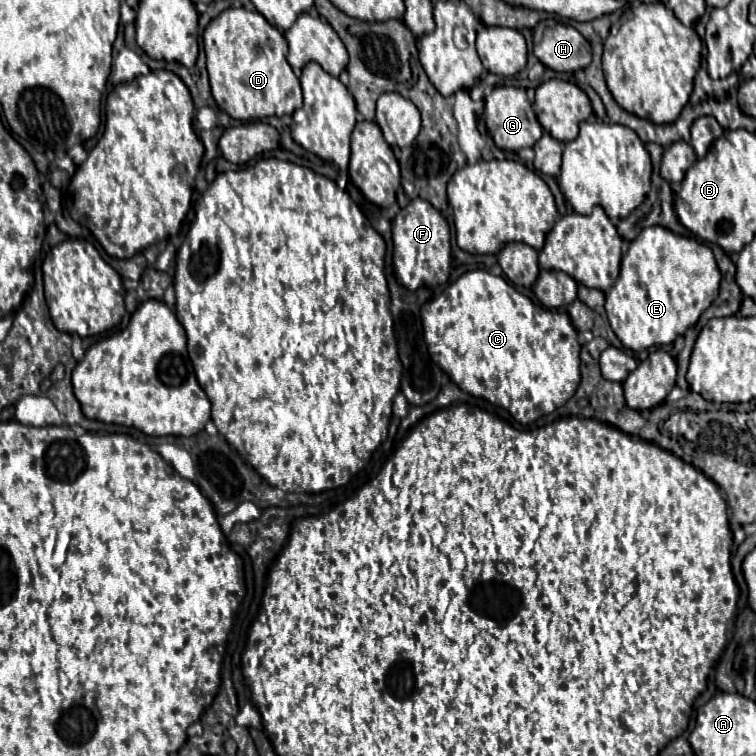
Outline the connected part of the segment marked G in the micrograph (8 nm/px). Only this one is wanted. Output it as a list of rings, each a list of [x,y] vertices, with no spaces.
[[[495,88],[487,98],[485,98],[485,124],[487,124],[487,130],[493,138],[493,142],[497,144],[497,148],[501,150],[521,150],[521,148],[527,148],[527,146],[533,146],[541,134],[543,134],[543,128],[531,108],[531,102],[527,100],[527,94],[525,90],[521,88]]]

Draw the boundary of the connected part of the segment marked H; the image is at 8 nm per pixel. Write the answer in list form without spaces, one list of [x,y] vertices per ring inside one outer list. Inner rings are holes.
[[[543,20],[533,30],[533,54],[555,72],[575,72],[591,64],[589,42],[573,28]]]

